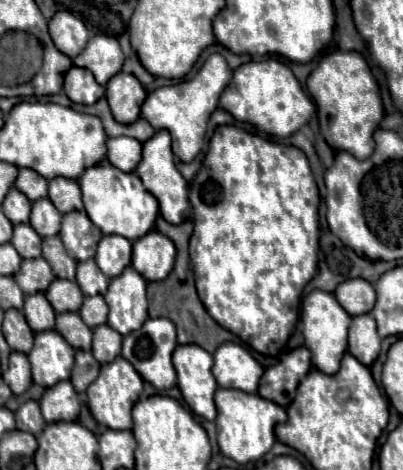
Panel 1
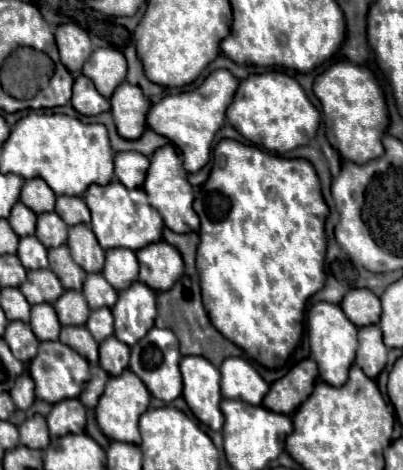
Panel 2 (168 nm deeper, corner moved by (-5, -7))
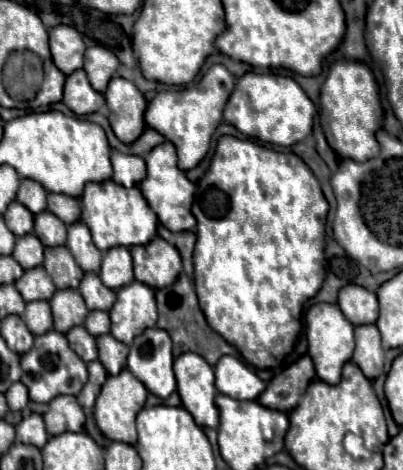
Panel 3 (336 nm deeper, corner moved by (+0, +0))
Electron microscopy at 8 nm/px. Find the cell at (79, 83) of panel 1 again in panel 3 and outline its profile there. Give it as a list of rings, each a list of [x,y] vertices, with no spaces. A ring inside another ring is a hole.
[[[82,69],[66,77],[64,85],[64,103],[76,115],[88,115],[104,109],[104,97],[96,93]]]

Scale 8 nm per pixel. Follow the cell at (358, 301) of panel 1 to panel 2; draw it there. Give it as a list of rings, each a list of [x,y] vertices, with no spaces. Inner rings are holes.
[[[357,288],[357,290],[349,290],[341,302],[341,308],[345,312],[345,316],[357,326],[371,326],[377,324],[381,318],[381,302],[379,298],[367,290],[367,288]]]

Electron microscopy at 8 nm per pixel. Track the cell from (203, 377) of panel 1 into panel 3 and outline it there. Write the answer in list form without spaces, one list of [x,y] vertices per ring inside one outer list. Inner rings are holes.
[[[182,353],[174,361],[174,373],[182,407],[200,427],[218,427],[212,367],[198,353]]]

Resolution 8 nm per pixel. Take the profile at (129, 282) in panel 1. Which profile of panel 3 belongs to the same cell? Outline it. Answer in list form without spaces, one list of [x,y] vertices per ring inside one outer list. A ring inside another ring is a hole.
[[[132,281],[116,291],[118,299],[110,309],[112,319],[112,335],[130,345],[134,337],[138,337],[146,327],[154,327],[158,313],[154,301],[154,289],[148,285],[140,285],[140,281]]]

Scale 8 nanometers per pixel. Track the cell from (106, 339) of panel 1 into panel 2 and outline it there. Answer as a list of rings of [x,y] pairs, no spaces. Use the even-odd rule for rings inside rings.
[[[115,336],[99,344],[99,366],[111,376],[119,376],[129,364],[129,346],[121,344]]]

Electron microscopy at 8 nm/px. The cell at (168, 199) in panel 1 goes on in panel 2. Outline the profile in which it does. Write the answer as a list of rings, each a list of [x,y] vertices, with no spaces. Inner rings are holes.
[[[171,144],[153,152],[143,190],[147,192],[151,206],[163,216],[163,222],[169,230],[173,230],[177,234],[187,234],[187,232],[199,230],[199,218],[191,206],[193,204],[193,188],[187,182],[187,176],[183,174],[183,162],[181,162],[179,154]]]

